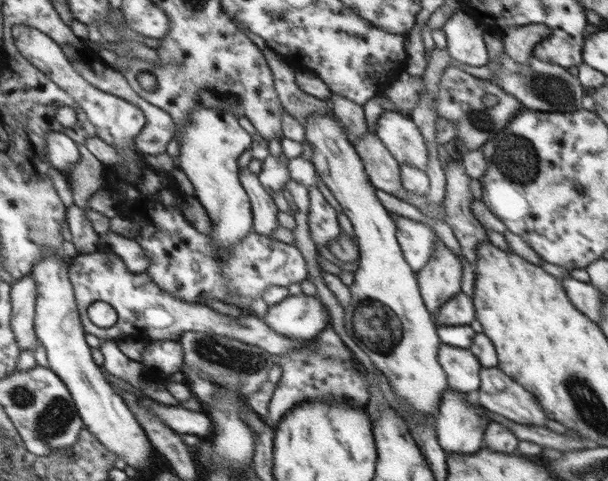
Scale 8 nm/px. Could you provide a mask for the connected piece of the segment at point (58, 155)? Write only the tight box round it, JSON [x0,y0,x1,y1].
[45,131,81,173]

